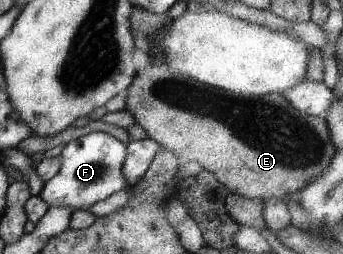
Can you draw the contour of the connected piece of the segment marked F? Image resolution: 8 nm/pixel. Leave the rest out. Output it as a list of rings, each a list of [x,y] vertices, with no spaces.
[[[92,132],[79,137],[63,148],[61,170],[46,181],[41,196],[51,206],[90,210],[96,203],[112,197],[112,193],[129,189],[122,170],[126,155],[124,145],[108,133]]]

